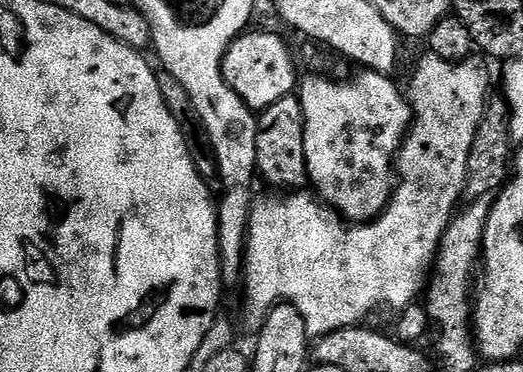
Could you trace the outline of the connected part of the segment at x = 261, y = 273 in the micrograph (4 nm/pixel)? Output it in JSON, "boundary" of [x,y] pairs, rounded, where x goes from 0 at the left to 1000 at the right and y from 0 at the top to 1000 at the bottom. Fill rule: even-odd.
{"boundary":[[[822,137],[811,140],[811,153],[803,159],[801,167],[793,175],[793,210],[786,218],[786,231],[776,231],[774,239],[774,258],[780,272],[786,277],[786,298],[790,306],[790,323],[786,328],[786,355],[778,360],[778,371],[771,376],[771,398],[763,406],[763,419],[759,425],[759,476],[761,476],[761,495],[757,495],[753,522],[748,532],[746,546],[740,551],[738,562],[732,565],[730,573],[725,575],[723,583],[717,586],[715,594],[707,599],[671,599],[665,602],[658,586],[650,583],[646,573],[641,570],[639,562],[633,559],[631,551],[620,546],[616,538],[606,535],[604,522],[600,516],[589,513],[589,519],[579,519],[587,513],[549,513],[543,516],[539,524],[526,524],[533,530],[503,530],[486,543],[480,556],[480,586],[472,594],[472,667],[465,675],[465,728],[461,737],[461,780],[465,777],[465,863],[468,871],[474,874],[482,890],[493,890],[501,884],[503,866],[511,860],[511,844],[518,839],[520,831],[526,828],[528,820],[535,815],[553,815],[560,825],[568,825],[568,836],[576,836],[576,847],[583,858],[583,868],[587,871],[587,890],[589,898],[597,909],[608,911],[618,906],[629,890],[644,890],[646,884],[658,884],[660,879],[667,879],[669,874],[683,874],[694,866],[700,866],[700,852],[707,847],[715,831],[725,831],[730,820],[742,820],[744,828],[755,831],[755,836],[769,836],[778,828],[780,820],[788,817],[795,806],[793,798],[811,785],[813,769],[818,763],[820,755],[820,726],[826,720],[828,704],[834,699],[834,691],[839,683],[839,659],[845,653],[845,637],[853,626],[853,616],[860,610],[860,599],[866,583],[870,583],[874,573],[874,556],[870,548],[876,540],[881,540],[885,530],[885,508],[893,497],[893,441],[897,438],[897,406],[904,395],[904,374],[912,363],[912,341],[920,331],[920,320],[924,317],[925,298],[931,296],[931,274],[935,269],[935,247],[931,250],[931,196],[927,188],[922,185],[920,177],[908,167],[908,159],[895,159],[891,164],[853,164],[851,159],[843,159],[836,148],[828,148]]]}

